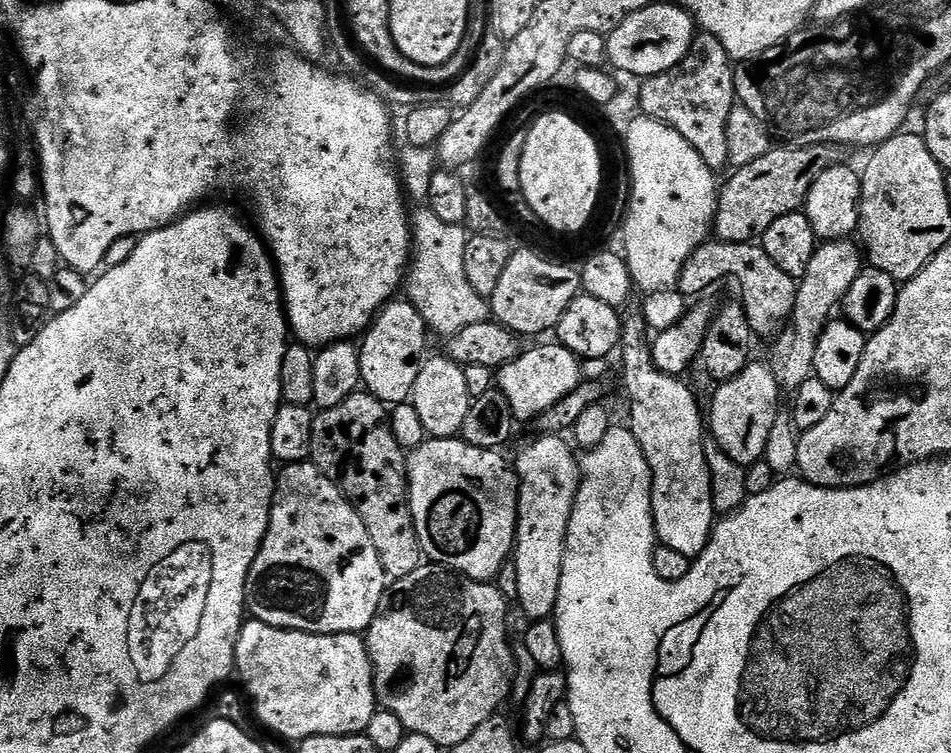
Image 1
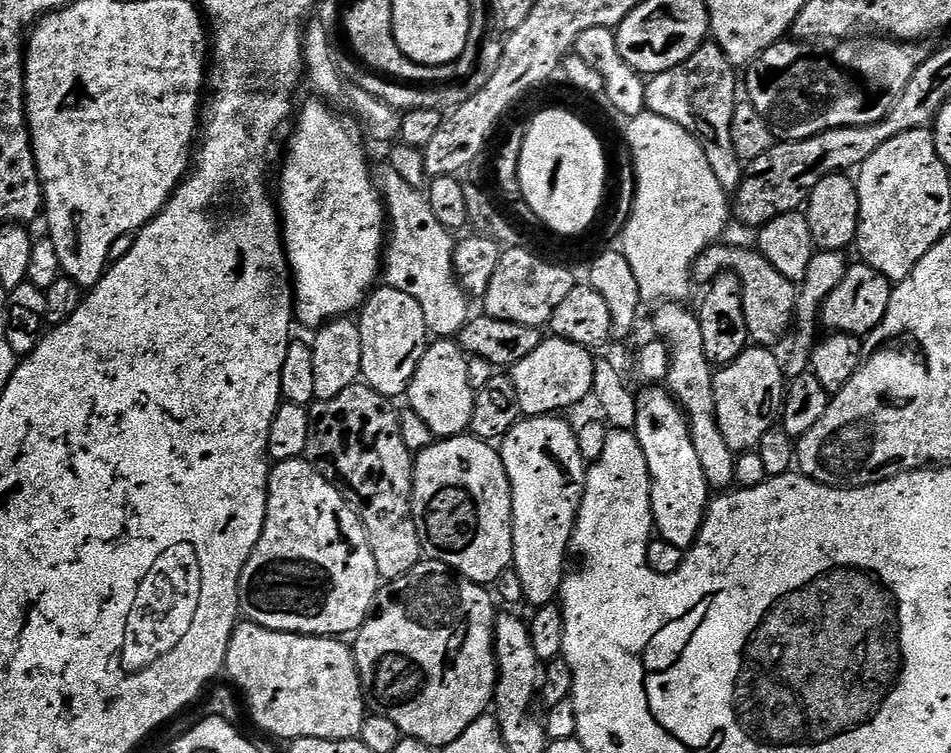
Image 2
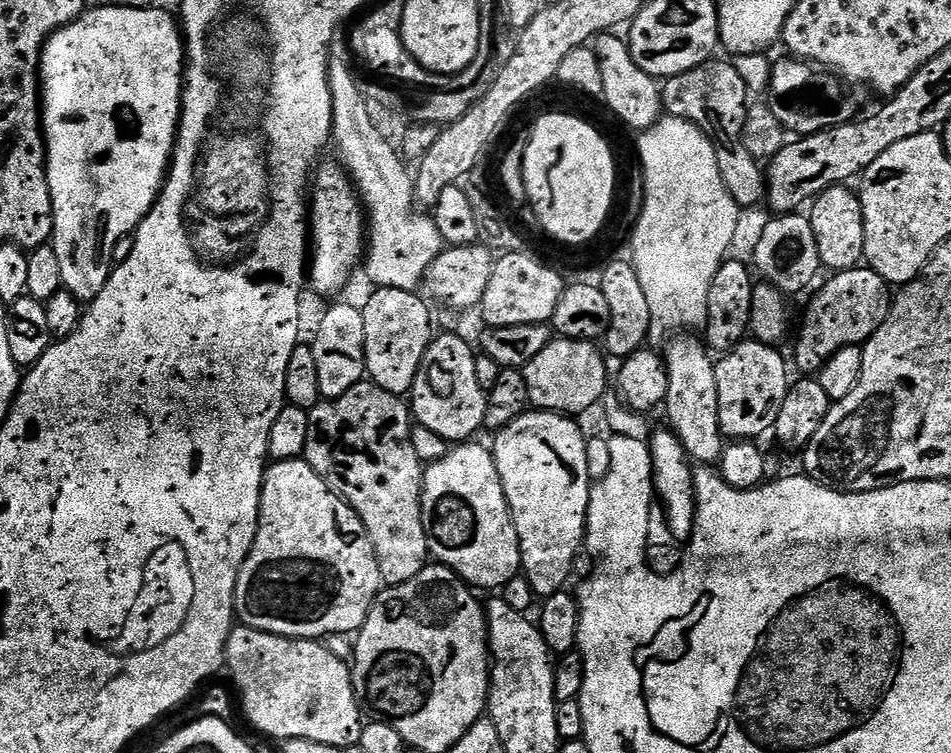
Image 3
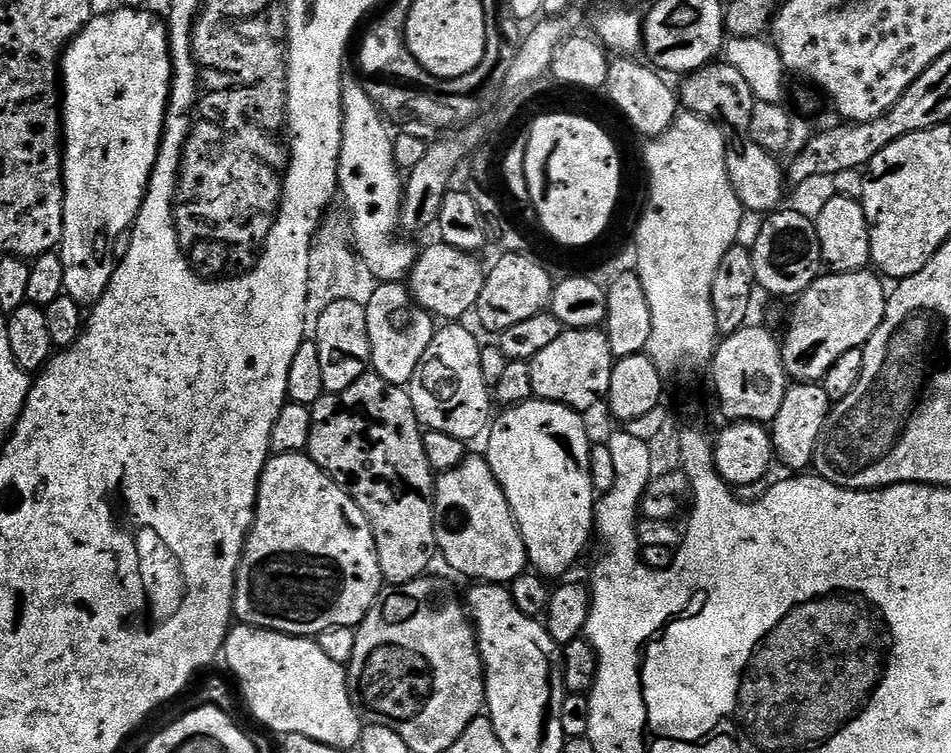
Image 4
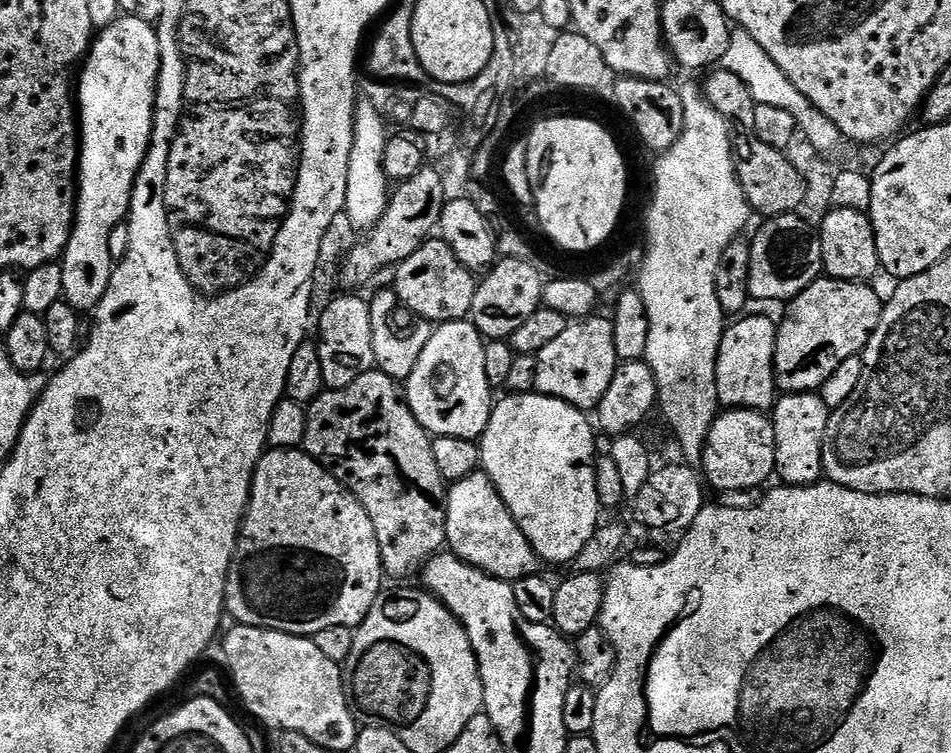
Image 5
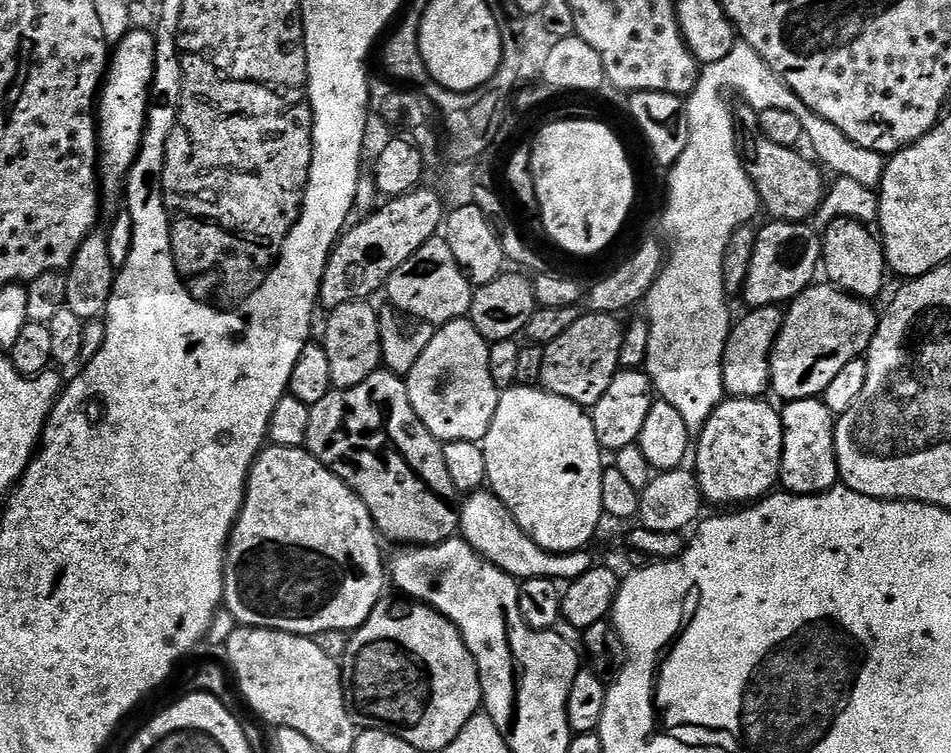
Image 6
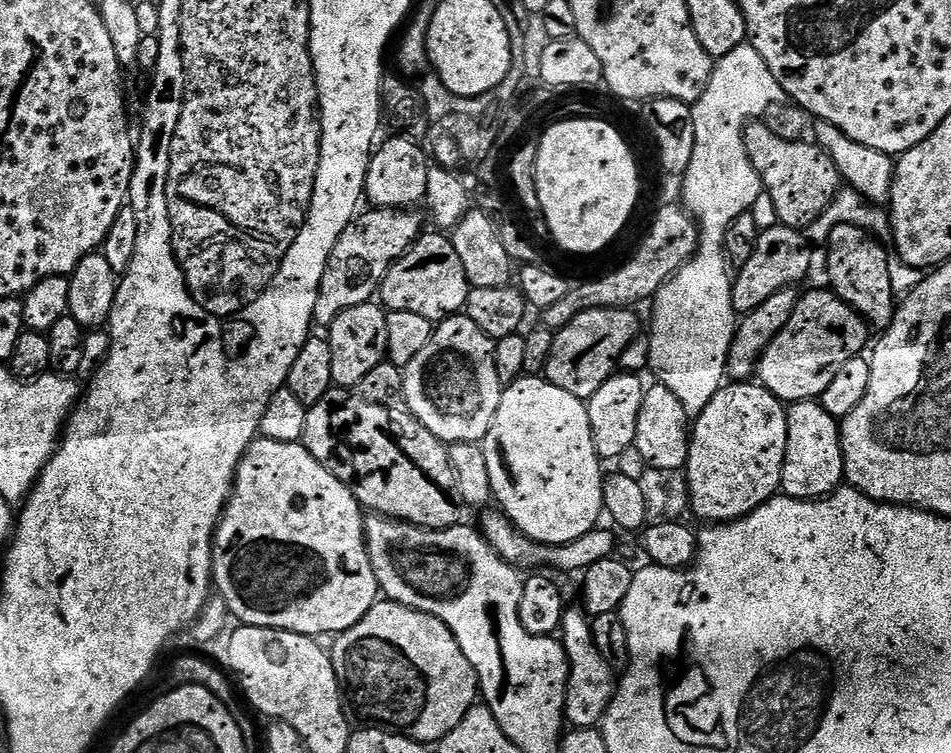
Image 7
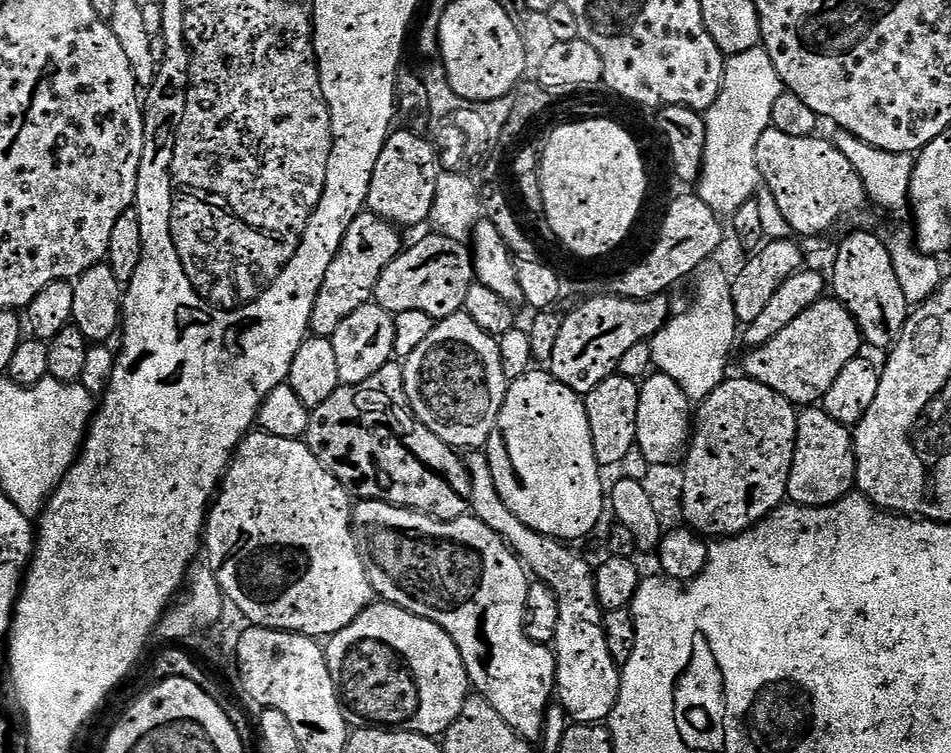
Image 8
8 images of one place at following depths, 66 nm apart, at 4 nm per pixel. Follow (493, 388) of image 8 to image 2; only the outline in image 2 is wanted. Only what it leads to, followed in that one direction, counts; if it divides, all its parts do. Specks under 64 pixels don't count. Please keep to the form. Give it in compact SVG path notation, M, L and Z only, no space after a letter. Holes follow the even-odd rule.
M440 338L429 343L422 362L410 382L406 393L407 403L430 426L433 437L447 438L467 433L472 426L476 402L476 389L470 386L469 357L452 338Z

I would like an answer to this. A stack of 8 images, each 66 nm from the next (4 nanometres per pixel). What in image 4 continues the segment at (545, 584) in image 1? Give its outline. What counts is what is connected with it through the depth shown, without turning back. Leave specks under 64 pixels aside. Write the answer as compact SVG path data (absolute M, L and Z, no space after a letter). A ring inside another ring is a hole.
M533 398L528 400L525 404L503 409L503 411L491 421L490 431L486 436L486 441L488 440L486 459L490 466L490 470L506 494L508 505L514 514L518 530L524 539L529 565L544 578L549 578L548 576L566 575L567 572L575 566L576 559L583 554L584 547L588 544L588 539L590 539L591 536L593 539L594 536L594 528L592 532L592 523L597 523L598 520L598 493L596 487L592 485L592 479L590 478L590 454L592 453L593 441L591 439L588 440L588 428L584 425L584 419L585 417L581 415L581 413L575 412L573 408L566 407L565 404L555 404L549 400L538 400Z

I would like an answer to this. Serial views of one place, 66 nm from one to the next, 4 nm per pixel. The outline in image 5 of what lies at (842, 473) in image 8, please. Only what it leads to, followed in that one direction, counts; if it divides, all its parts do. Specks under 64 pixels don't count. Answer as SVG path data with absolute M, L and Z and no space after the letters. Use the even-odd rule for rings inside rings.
M790 392L777 399L776 407L770 412L776 439L775 475L781 476L785 485L807 488L810 484L821 483L824 476L822 442L829 415L830 409L816 392Z

